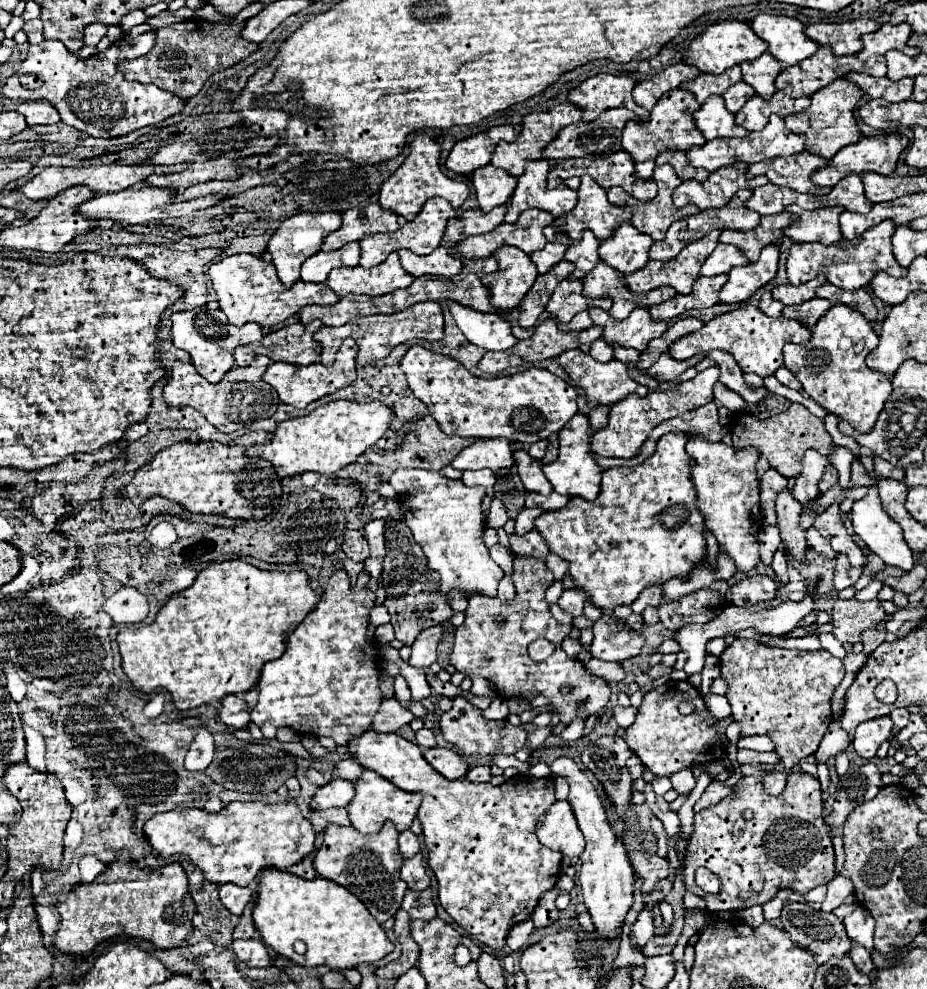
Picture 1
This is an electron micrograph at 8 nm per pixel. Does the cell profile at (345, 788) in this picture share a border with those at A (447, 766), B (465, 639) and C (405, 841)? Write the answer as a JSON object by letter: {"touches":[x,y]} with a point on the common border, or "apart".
{"A":"apart","B":"apart","C":"apart"}

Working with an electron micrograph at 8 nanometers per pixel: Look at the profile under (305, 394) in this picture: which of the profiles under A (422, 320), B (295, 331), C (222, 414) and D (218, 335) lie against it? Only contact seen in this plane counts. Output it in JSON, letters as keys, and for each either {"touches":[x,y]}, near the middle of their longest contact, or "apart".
{"A":{"touches":[338,350]},"B":{"touches":[294,363]},"C":{"touches":[269,384]},"D":"apart"}

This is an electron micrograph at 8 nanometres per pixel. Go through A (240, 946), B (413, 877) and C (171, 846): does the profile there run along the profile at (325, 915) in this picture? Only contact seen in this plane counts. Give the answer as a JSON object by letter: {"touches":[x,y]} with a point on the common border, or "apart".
{"A":{"touches":[262,940]},"B":"apart","C":{"touches":[269,868]}}

